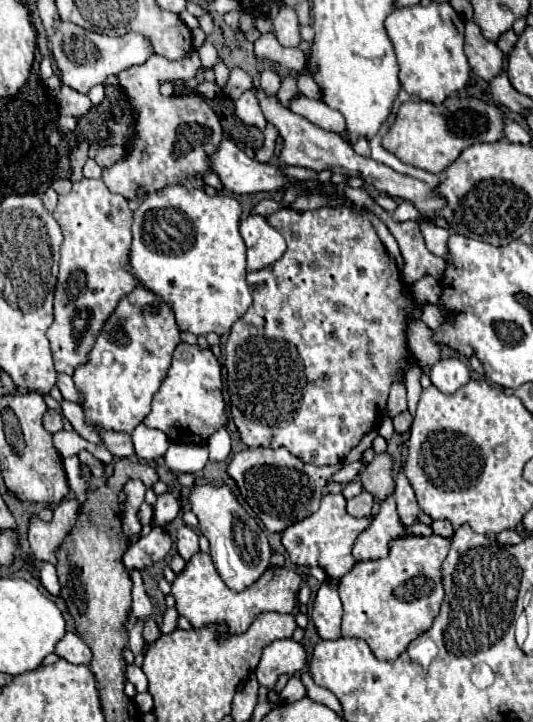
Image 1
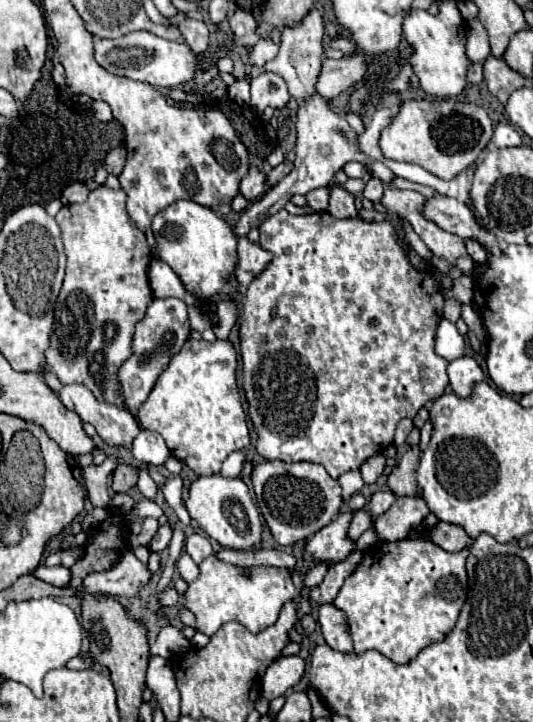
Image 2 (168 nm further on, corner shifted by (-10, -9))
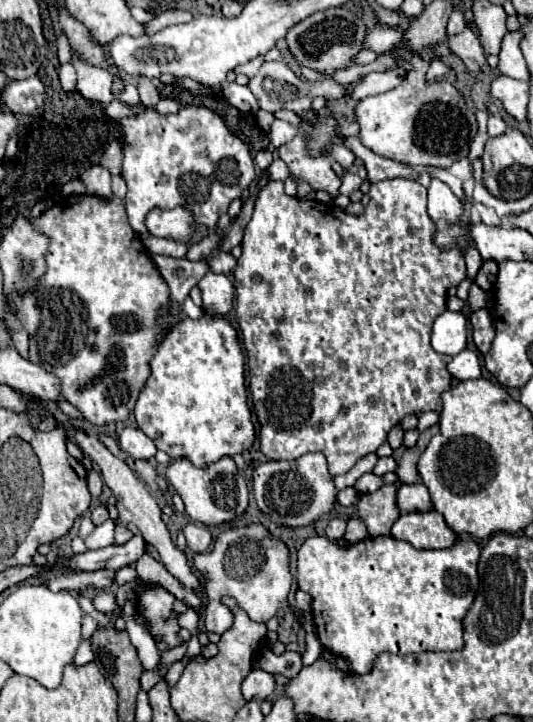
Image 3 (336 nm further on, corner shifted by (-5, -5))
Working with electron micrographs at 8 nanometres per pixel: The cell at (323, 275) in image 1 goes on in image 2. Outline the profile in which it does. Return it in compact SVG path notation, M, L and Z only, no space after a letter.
M392 183L384 187L382 195L382 205L386 207L386 217L382 223L376 221L362 221L360 217L356 219L336 219L328 211L316 211L308 215L290 215L286 209L280 209L278 213L270 215L258 229L260 229L260 247L270 251L274 257L272 261L264 267L264 271L250 283L246 299L242 303L242 313L240 313L240 351L242 351L242 365L244 365L244 391L248 399L248 415L258 431L258 443L256 449L264 459L280 459L286 463L294 461L312 461L312 463L322 463L330 477L338 479L340 475L360 469L360 465L370 459L372 455L384 453L386 447L394 441L394 429L400 419L404 417L414 417L420 407L424 407L428 401L436 401L446 385L448 385L448 375L446 367L448 361L444 357L438 357L434 353L434 333L440 323L440 311L444 309L444 293L440 287L442 273L436 273L436 269L420 271L410 265L406 251L402 247L402 239L396 231L396 223L402 225L404 221L414 227L414 231L420 235L420 239L426 243L426 247L432 251L436 257L444 257L452 267L456 267L458 257L468 257L466 251L466 241L454 233L448 233L440 229L434 221L428 221L422 215L422 207L428 199L416 191L406 191L398 189Z

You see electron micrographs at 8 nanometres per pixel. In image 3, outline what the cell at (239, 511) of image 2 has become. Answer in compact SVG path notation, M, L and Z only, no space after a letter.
M221 457L217 463L209 465L207 469L193 467L187 459L171 461L167 467L167 479L175 487L175 491L181 495L185 503L185 513L207 527L213 525L225 525L235 521L237 517L245 515L249 505L249 489L245 483L245 477L237 471L231 457Z

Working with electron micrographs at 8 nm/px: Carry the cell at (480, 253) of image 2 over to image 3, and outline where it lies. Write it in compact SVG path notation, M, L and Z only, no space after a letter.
M483 261L481 269L479 269L479 273L477 273L475 283L477 283L481 289L489 291L489 289L495 285L495 279L497 279L497 263L495 263L495 261Z

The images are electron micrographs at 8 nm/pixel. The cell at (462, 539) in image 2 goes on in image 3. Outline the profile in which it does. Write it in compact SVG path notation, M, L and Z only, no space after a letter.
M433 511L427 513L405 513L401 515L391 535L401 541L409 541L417 549L447 549L453 547L459 535L449 529L443 515Z

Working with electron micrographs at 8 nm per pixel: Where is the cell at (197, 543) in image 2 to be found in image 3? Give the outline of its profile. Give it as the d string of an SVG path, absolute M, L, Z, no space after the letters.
M189 523L185 529L183 529L183 535L187 539L187 547L195 553L203 553L209 545L211 545L211 533L207 527L203 525L195 525L195 523Z

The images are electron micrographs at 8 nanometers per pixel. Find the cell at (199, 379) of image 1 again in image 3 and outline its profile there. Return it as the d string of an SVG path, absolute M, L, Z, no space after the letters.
M205 313L199 321L185 317L159 345L151 359L151 375L141 389L133 409L137 427L145 431L157 449L165 451L171 459L189 459L195 467L207 467L221 457L243 453L255 441L255 427L245 391L245 361L239 347L237 331L225 317Z

